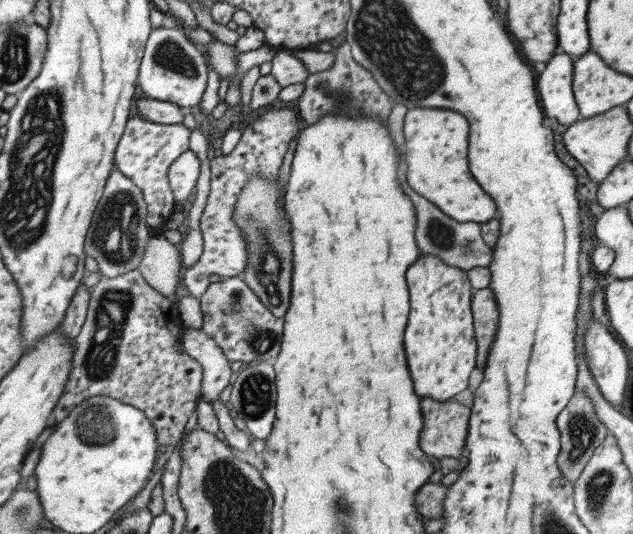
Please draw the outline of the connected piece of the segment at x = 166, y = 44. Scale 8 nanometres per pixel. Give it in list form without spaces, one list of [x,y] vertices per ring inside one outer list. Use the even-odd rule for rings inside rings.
[[[160,27],[151,30],[144,44],[136,84],[146,99],[169,102],[187,110],[201,101],[207,78],[205,68],[203,55],[195,44],[185,38],[181,28]]]

